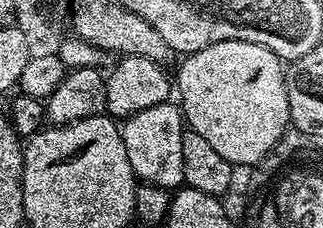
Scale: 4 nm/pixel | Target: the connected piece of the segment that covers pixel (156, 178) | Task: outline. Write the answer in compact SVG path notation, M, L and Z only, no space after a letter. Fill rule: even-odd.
M175 102L149 106L149 110L141 110L137 114L126 117L122 121L121 131L125 142L125 154L129 154L129 166L133 166L136 181L153 186L161 186L175 190L183 184L185 162L181 162L181 142L185 131L185 121L180 105Z

